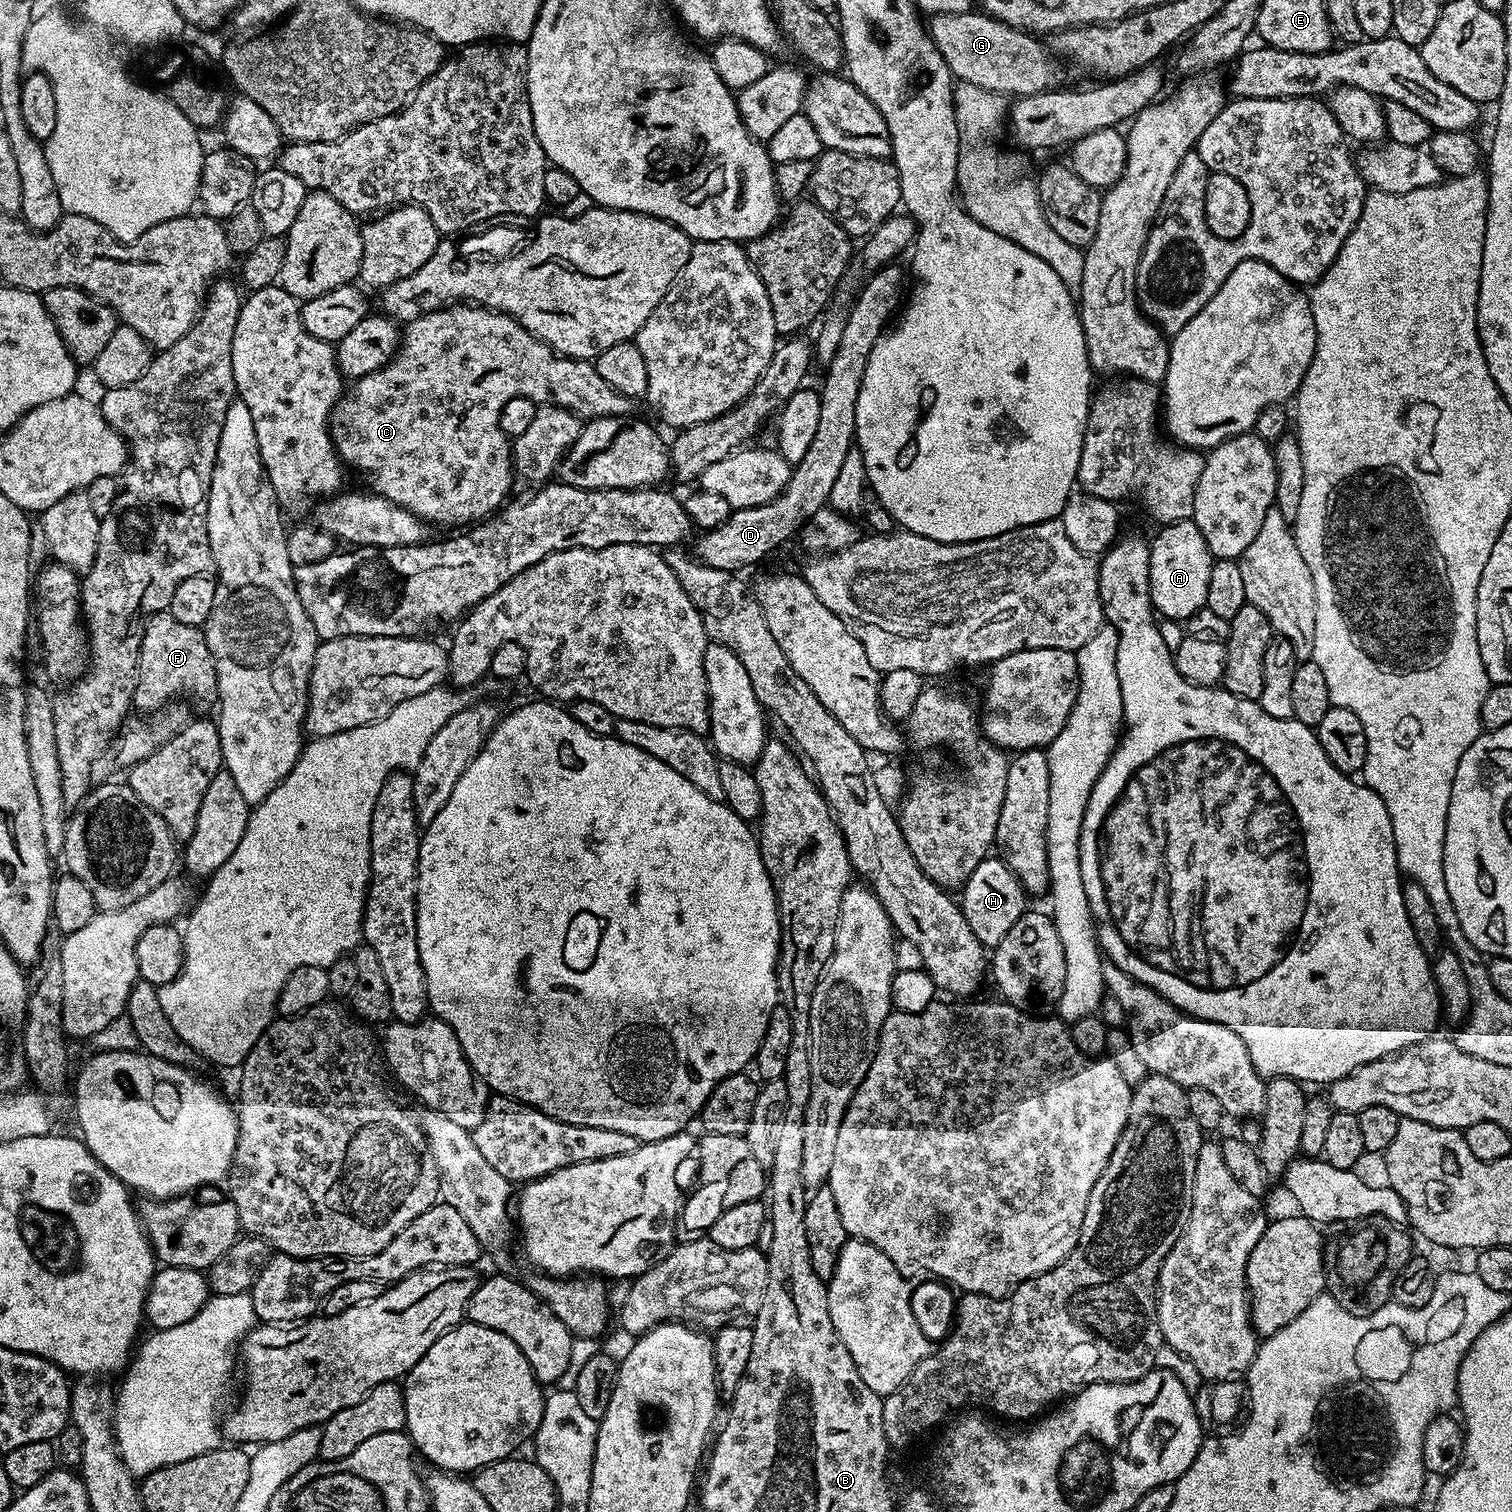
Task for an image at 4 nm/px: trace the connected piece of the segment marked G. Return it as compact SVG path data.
M979 10L938 12L927 21L926 27L934 46L938 46L942 58L946 58L946 66L950 66L953 77L957 81L965 80L968 83L965 85L973 89L998 92L1005 98L1019 98L1047 92L1061 83L1057 57L1045 41L1045 45L1040 41L1043 39L1011 28Z

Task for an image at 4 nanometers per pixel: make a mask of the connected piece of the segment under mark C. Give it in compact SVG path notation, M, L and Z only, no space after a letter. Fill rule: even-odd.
M452 302L447 306L435 308L432 312L422 314L422 318L414 318L403 325L400 346L396 350L391 362L380 368L374 374L366 374L361 380L355 381L356 388L345 391L340 401L332 408L332 415L328 421L328 432L332 436L332 444L336 448L336 455L349 469L361 472L368 479L373 493L386 500L393 500L398 506L410 510L418 519L429 526L437 524L440 528L456 530L461 526L471 525L473 522L483 521L491 517L509 499L508 491L514 481L512 466L512 445L509 436L500 429L500 415L502 406L510 402L510 398L530 398L537 402L557 404L581 418L595 418L597 416L628 416L631 413L633 401L629 397L618 394L614 386L610 386L598 375L595 363L591 360L572 360L569 356L561 356L548 344L544 344L530 330L526 330L512 316L472 302Z

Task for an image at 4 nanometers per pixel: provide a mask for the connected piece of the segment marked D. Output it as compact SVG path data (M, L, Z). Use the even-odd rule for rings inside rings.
M896 262L884 265L859 285L857 292L860 293L852 308L847 309L846 327L842 330L838 350L823 369L824 385L818 388L822 410L814 439L802 462L793 467L792 477L783 493L762 506L737 508L722 526L709 532L701 531L694 540L695 555L701 563L727 572L742 572L742 569L770 555L775 548L782 547L791 536L793 539L809 518L826 507L842 461L854 446L858 394L862 390L862 378L866 378L870 350L874 350L874 342L884 335L890 321L897 315L906 292L904 272L898 265Z

